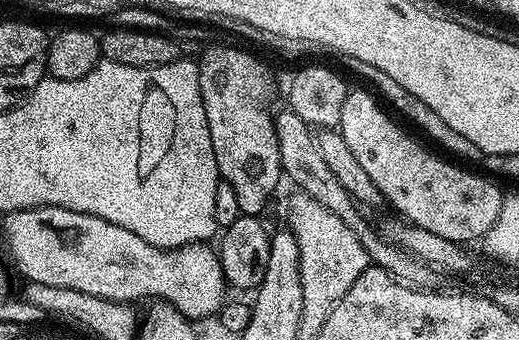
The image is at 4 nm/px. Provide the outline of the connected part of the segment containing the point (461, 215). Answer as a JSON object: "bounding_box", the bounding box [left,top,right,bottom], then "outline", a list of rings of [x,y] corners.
{"bounding_box":[339,88,503,244],"outline":[[[355,88],[348,91],[339,129],[355,160],[359,160],[382,197],[405,221],[427,228],[427,232],[435,232],[435,236],[443,236],[443,240],[462,244],[484,239],[491,224],[495,224],[503,197],[503,190],[496,186],[498,183],[484,173],[460,170],[424,150],[385,115],[384,108],[367,91]]]}

